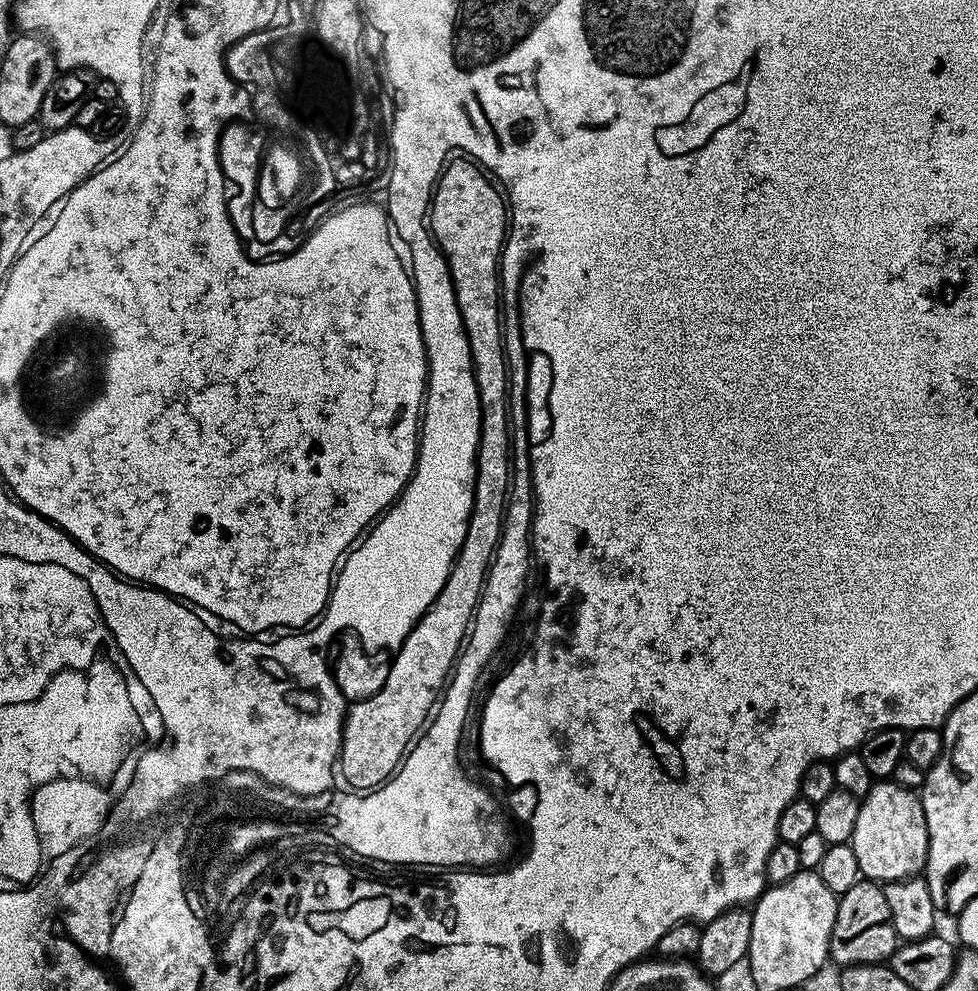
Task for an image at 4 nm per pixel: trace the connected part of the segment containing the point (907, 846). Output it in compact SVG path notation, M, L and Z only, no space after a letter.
M880 778L860 800L858 820L850 841L863 879L873 882L919 876L928 863L928 831L923 799L891 778Z

